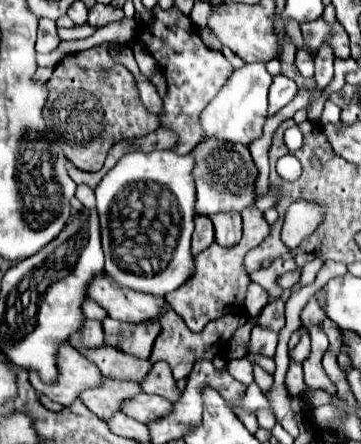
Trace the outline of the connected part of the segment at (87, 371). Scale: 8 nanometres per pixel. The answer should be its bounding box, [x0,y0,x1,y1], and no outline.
[29,341,101,405]

